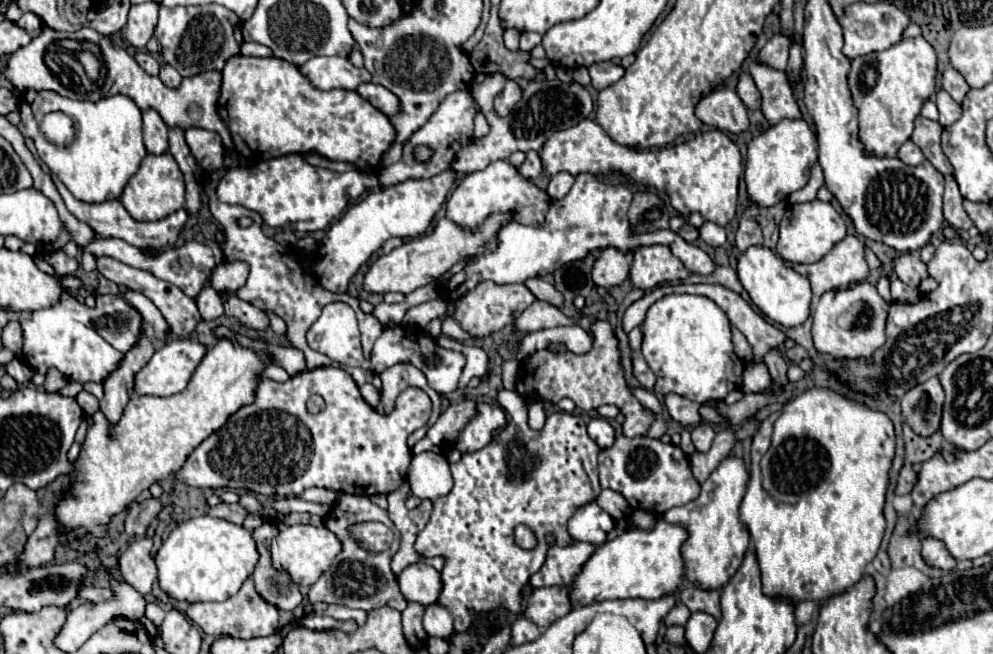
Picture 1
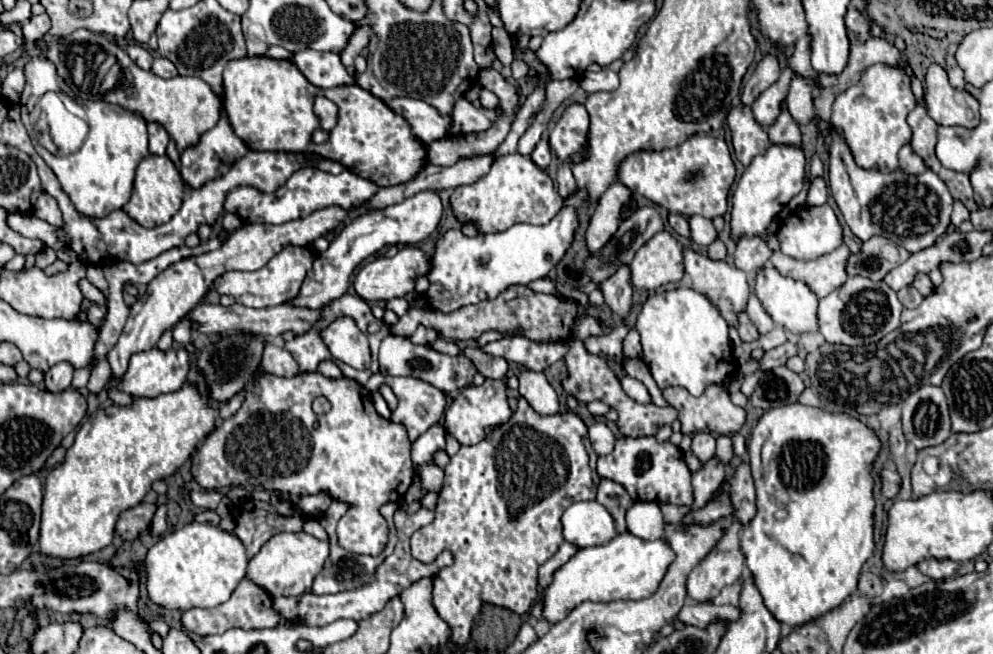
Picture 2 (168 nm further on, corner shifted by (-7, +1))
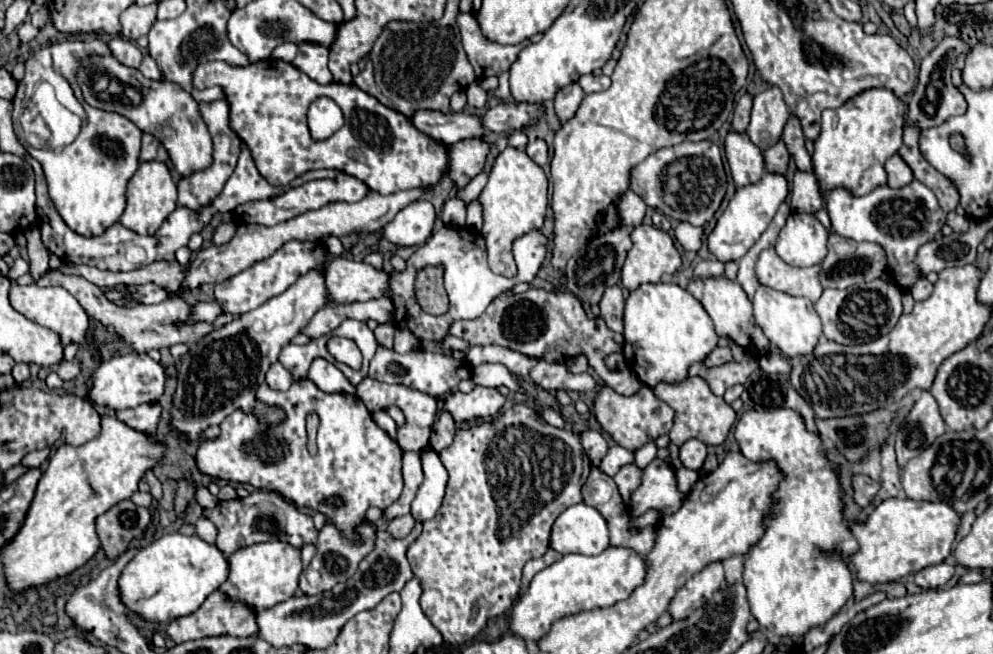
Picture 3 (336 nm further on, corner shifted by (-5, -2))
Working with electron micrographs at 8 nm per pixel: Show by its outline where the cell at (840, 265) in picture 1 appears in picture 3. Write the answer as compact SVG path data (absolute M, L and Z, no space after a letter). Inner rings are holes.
M774 247L764 249L756 263L756 275L762 285L784 291L794 297L806 297L818 301L824 287L820 283L820 265L814 267L794 267L784 263Z

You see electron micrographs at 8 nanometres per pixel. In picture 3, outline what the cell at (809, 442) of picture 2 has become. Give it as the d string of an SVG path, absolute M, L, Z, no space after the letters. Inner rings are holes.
M772 407L762 411L751 409L734 426L734 437L747 459L754 463L774 461L776 467L784 473L784 479L774 491L770 515L764 519L764 537L752 545L744 557L744 587L748 589L750 611L764 629L780 637L804 635L810 627L824 625L844 607L844 603L852 597L848 559L860 549L842 515L844 491L840 487L838 465L826 457L826 447L818 433L810 433L808 429L800 431L804 425L806 421L800 413L786 407Z

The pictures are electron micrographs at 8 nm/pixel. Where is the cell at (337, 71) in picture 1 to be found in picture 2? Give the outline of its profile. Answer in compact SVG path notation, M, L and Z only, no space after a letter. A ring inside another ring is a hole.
M306 48L306 52L298 52L298 56L294 56L294 64L318 88L354 84L354 78L346 72L340 56L334 52L318 52Z

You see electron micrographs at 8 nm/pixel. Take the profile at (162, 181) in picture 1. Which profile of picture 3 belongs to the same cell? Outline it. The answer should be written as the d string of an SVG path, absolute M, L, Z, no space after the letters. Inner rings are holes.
M160 161L140 163L134 179L128 181L128 205L120 217L120 223L138 235L154 235L164 219L176 209L176 183L170 175L170 169Z

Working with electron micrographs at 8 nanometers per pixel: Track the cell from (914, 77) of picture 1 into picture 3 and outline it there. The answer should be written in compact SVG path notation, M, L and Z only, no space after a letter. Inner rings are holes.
M866 89L848 99L838 109L822 113L822 131L814 141L814 175L820 189L848 187L854 195L866 195L874 187L886 185L884 163L902 147L906 105L888 89Z

